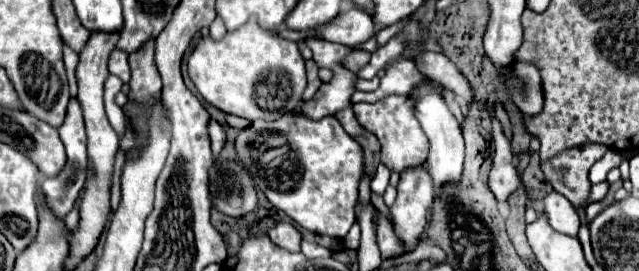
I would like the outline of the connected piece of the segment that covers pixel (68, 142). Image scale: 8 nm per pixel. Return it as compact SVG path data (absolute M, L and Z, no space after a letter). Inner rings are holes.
M77 100L69 102L67 108L67 118L63 122L63 126L59 128L59 136L61 142L65 144L65 152L67 152L67 162L61 170L61 174L57 174L55 178L45 178L41 182L41 194L45 196L45 206L59 218L65 220L65 216L71 212L85 180L87 180L87 138L85 138L85 126L83 126L83 114L81 114L81 106Z

